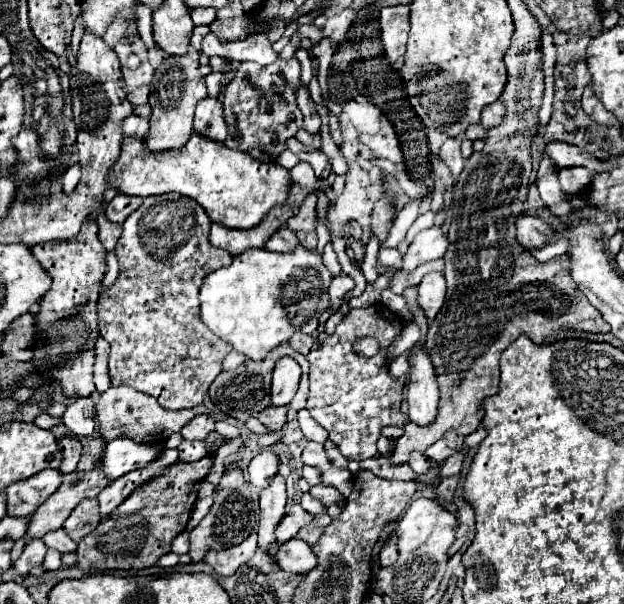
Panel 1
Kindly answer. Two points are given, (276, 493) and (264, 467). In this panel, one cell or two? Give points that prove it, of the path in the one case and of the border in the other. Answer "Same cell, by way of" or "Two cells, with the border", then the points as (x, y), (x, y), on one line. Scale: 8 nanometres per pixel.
Two cells, with the border (259, 490), (262, 490), (265, 486), (268, 486), (270, 479), (273, 477), (273, 474), (276, 474), (278, 472)

